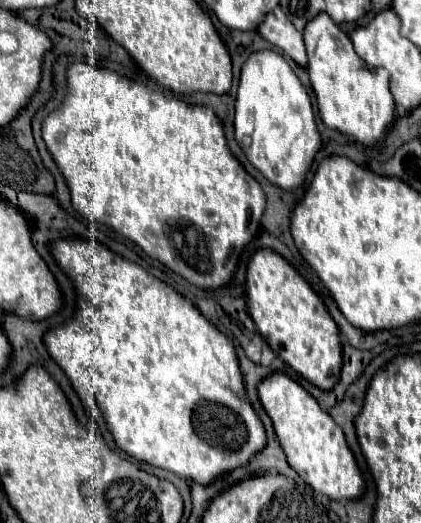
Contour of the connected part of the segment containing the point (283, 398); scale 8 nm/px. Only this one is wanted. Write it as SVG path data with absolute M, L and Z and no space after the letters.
M272 373L258 385L258 397L274 423L274 431L288 457L290 467L312 489L324 493L334 501L360 499L364 495L364 477L340 425L326 411L322 411L318 401L302 385L284 373Z

